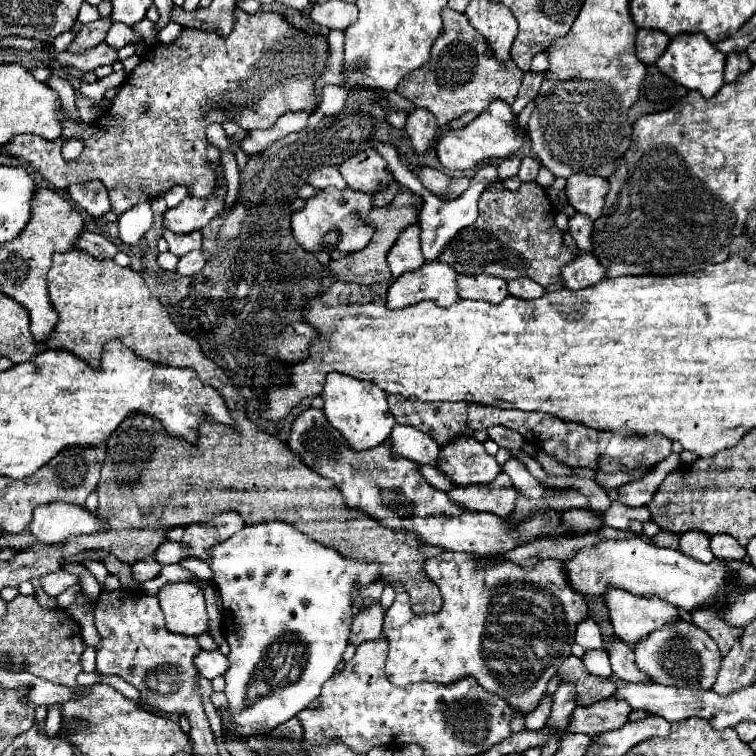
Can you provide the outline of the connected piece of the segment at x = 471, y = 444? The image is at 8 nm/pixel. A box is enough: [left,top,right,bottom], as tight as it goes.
[440,436,502,486]

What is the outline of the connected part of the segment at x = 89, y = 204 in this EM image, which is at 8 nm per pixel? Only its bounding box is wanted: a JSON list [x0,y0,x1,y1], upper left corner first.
[68,182,110,218]

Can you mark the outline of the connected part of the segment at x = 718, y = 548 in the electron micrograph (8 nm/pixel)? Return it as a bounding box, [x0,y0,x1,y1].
[710,534,746,560]

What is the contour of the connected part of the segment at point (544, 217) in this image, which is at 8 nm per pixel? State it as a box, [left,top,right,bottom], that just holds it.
[440,182,578,286]

